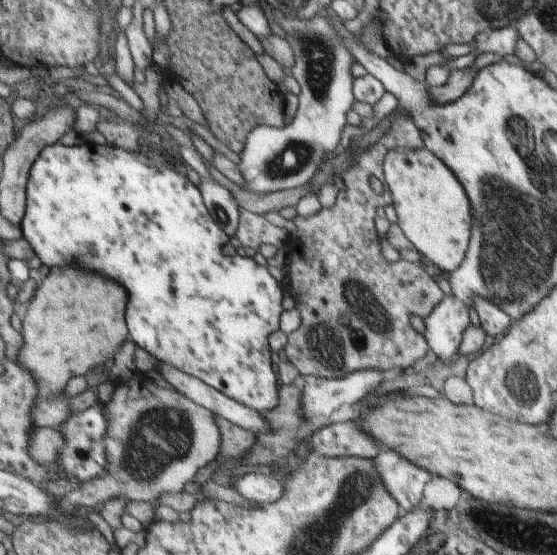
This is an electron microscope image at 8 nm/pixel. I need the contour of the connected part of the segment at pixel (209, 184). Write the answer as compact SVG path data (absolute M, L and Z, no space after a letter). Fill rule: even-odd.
M201 177L197 186L202 190L204 202L206 202L208 210L212 212L218 227L222 228L224 233L235 236L239 225L240 208L237 200L231 195L230 189L213 178Z

